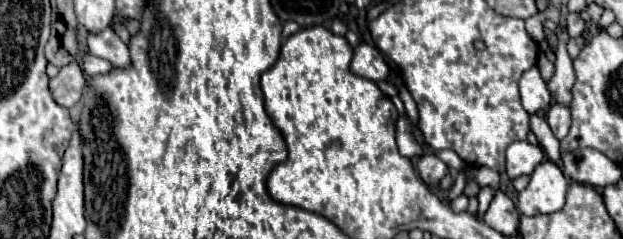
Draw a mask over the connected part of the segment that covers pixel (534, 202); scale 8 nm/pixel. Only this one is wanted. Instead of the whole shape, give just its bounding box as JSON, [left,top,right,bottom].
[517,162,569,216]

